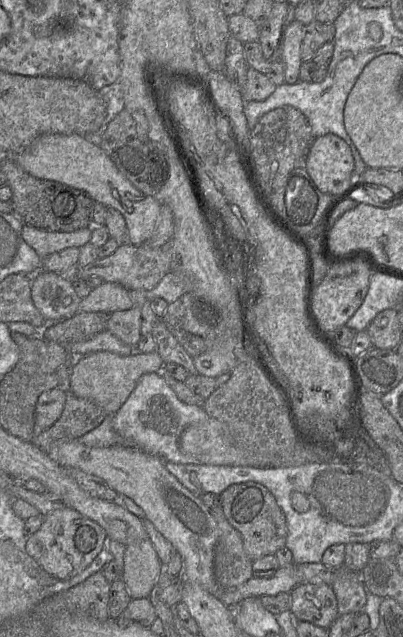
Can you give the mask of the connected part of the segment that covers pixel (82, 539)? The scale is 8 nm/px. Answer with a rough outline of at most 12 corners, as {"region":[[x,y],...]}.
{"region":[[70,507],[43,516],[27,554],[68,580],[100,553],[103,528]]}

